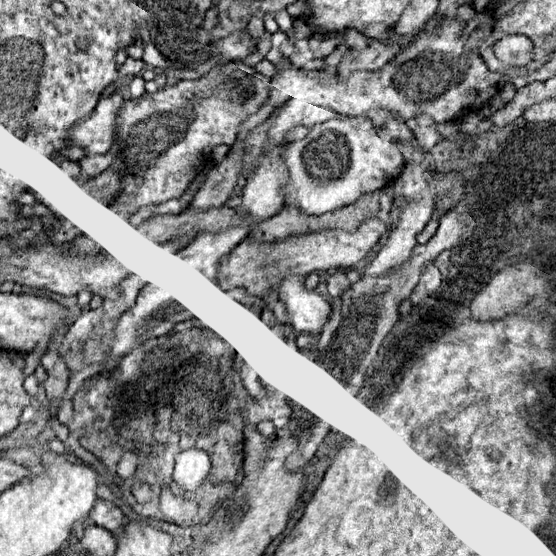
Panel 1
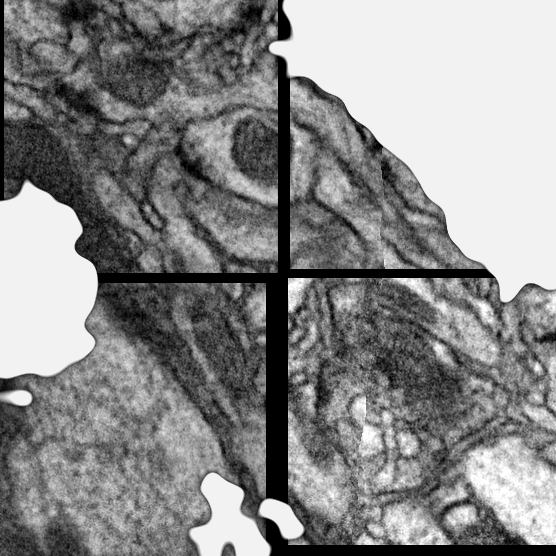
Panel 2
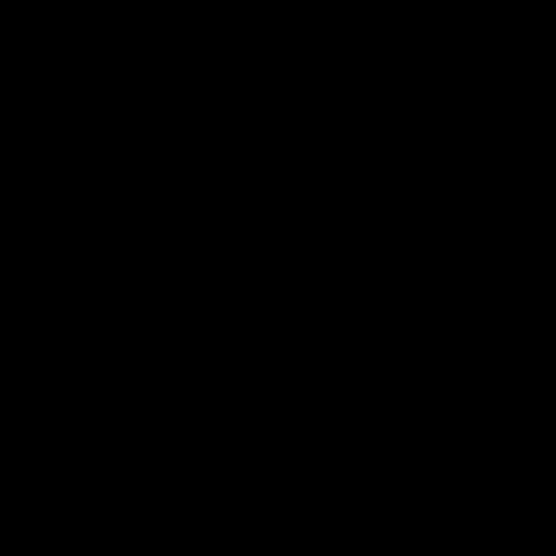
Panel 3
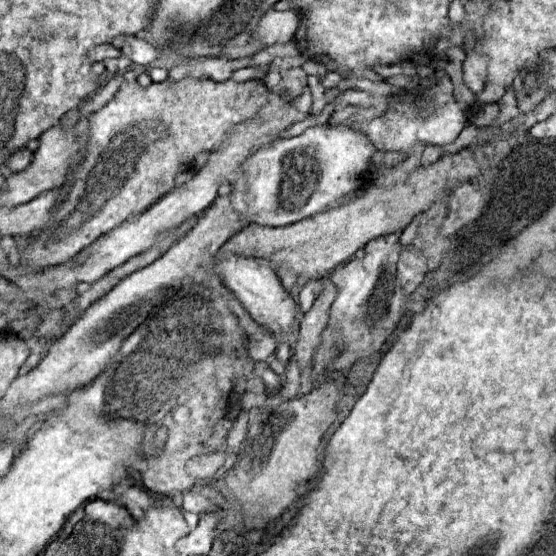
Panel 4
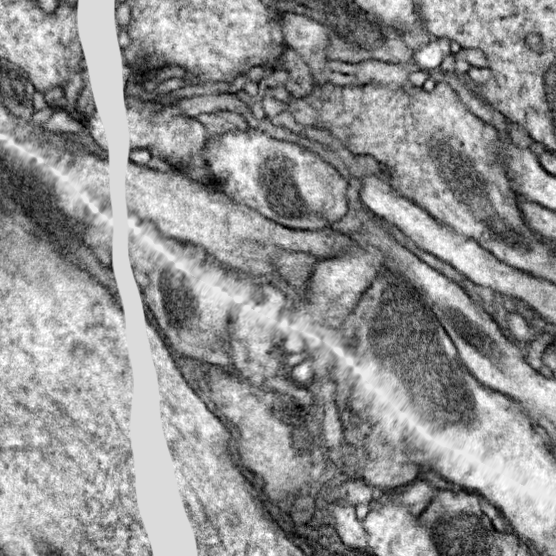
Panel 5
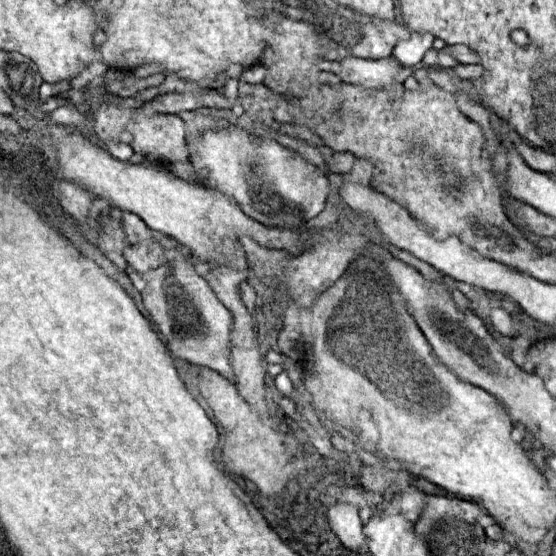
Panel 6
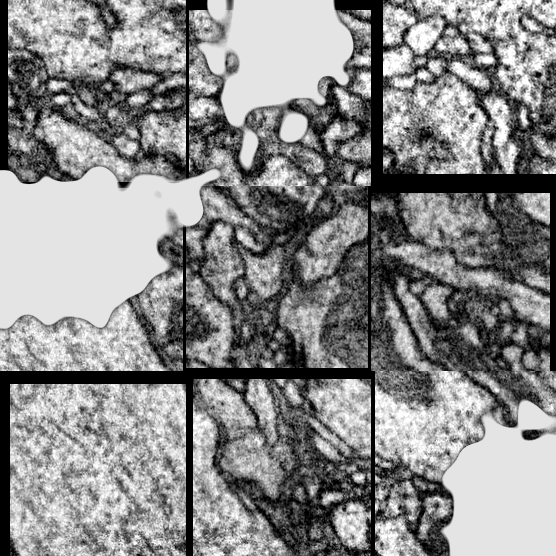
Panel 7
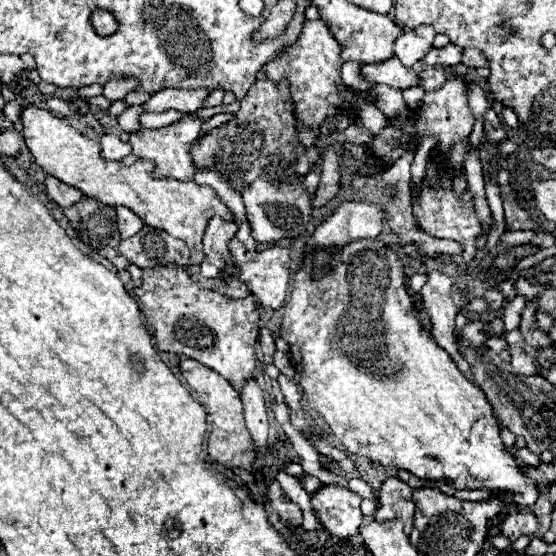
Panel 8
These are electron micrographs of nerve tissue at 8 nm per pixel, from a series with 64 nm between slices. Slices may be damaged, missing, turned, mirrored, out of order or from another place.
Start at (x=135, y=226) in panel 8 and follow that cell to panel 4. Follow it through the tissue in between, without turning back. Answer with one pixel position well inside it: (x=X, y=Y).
(x=409, y=233)

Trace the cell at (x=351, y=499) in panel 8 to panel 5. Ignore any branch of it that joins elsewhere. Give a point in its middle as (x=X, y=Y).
(x=348, y=529)

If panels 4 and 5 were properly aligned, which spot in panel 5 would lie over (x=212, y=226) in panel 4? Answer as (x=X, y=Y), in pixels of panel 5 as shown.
(x=368, y=229)

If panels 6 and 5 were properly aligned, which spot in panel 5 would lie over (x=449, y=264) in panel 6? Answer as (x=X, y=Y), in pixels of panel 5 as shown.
(x=468, y=268)

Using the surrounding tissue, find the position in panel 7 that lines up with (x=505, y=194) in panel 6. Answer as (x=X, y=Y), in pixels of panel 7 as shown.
(x=498, y=201)

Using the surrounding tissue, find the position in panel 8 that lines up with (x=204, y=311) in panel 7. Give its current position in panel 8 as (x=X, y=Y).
(x=207, y=315)

